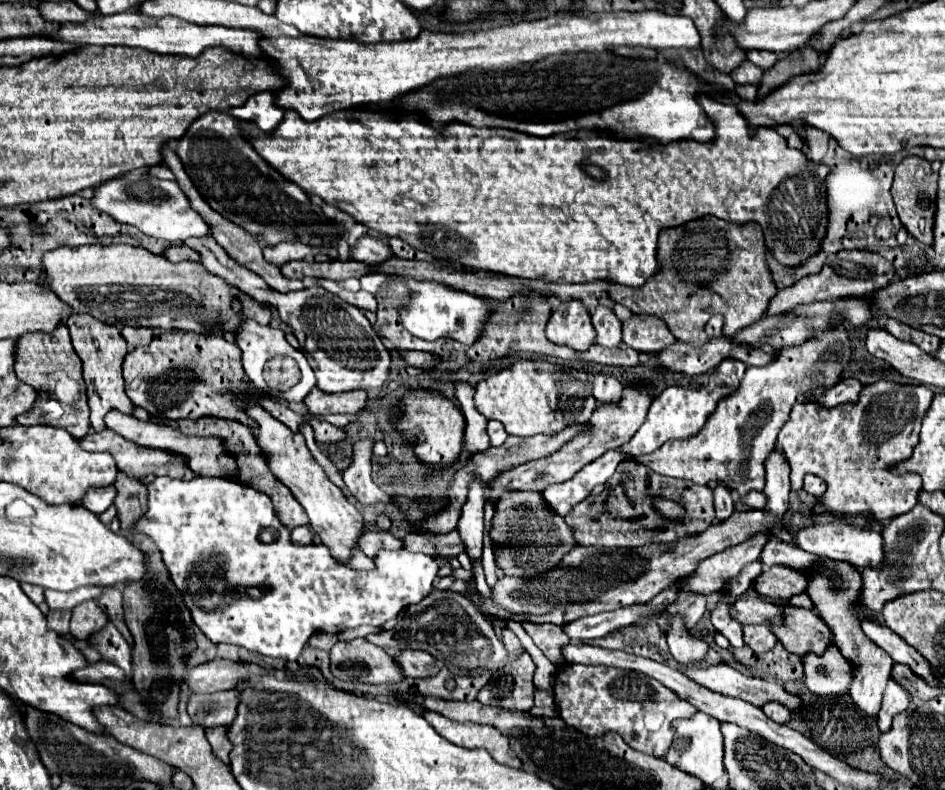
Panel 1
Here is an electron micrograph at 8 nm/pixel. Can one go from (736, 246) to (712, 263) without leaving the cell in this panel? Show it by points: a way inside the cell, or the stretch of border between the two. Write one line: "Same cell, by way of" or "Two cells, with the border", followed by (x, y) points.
Same cell, by way of (728, 261)

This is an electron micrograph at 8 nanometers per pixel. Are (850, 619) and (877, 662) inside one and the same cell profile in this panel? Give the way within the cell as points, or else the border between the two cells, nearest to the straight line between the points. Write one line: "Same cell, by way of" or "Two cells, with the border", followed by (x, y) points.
Same cell, by way of (866, 645)

